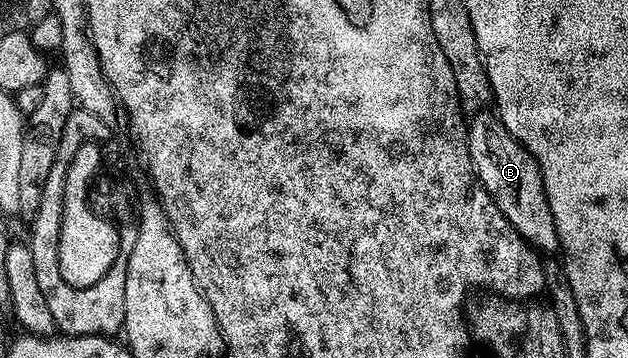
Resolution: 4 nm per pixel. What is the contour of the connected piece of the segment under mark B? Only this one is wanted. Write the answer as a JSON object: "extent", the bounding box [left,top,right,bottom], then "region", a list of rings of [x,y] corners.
{"extent":[468,113,561,252],"region":[[[482,113],[468,124],[469,152],[477,180],[487,189],[495,205],[507,217],[507,221],[534,251],[556,252],[561,246],[555,229],[555,217],[551,217],[551,205],[543,189],[543,177],[535,157],[501,124],[493,113]]]}

